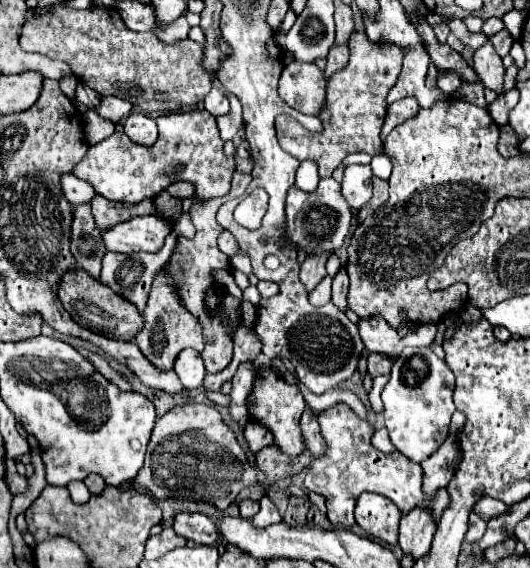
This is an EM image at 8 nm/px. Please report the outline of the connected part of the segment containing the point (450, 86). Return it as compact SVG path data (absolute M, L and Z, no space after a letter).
M443 73L437 79L437 87L441 87L441 91L447 93L447 95L453 95L461 87L461 83L463 81L457 75L453 75L453 73Z

